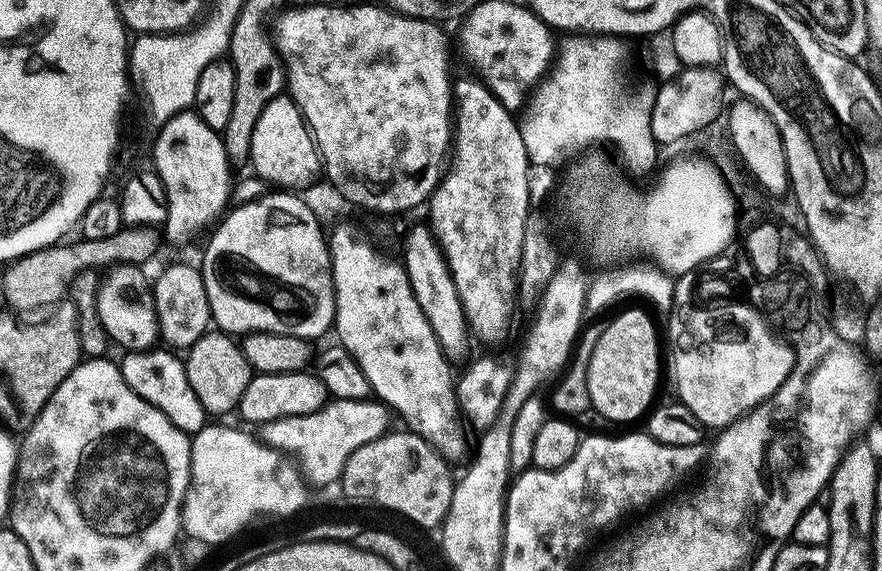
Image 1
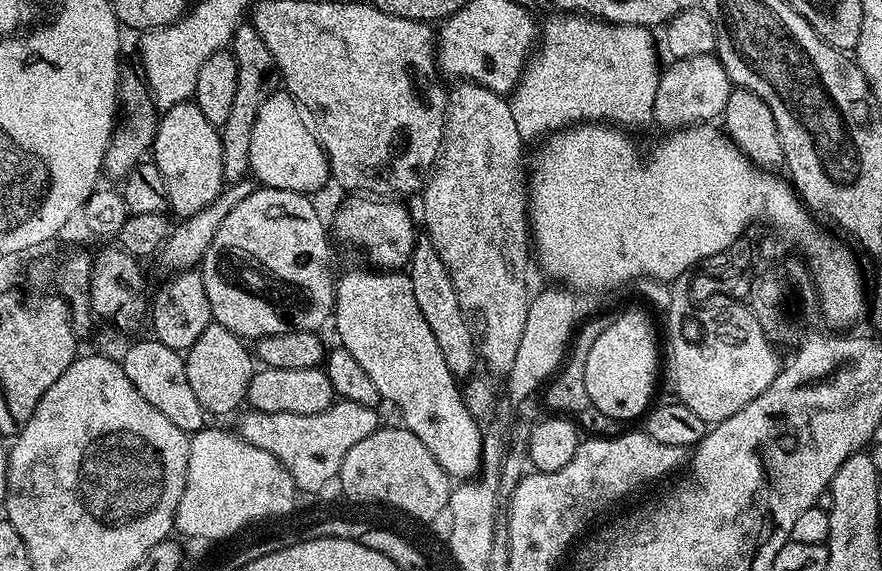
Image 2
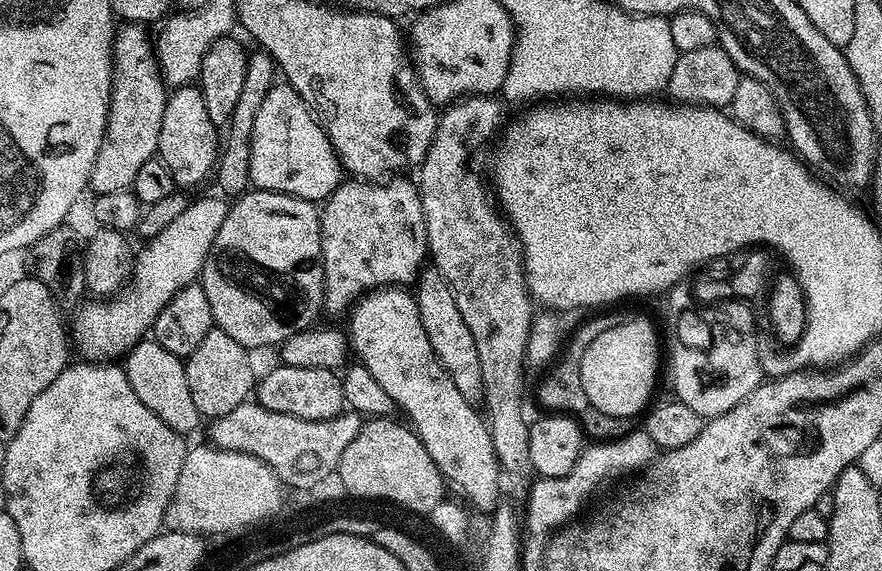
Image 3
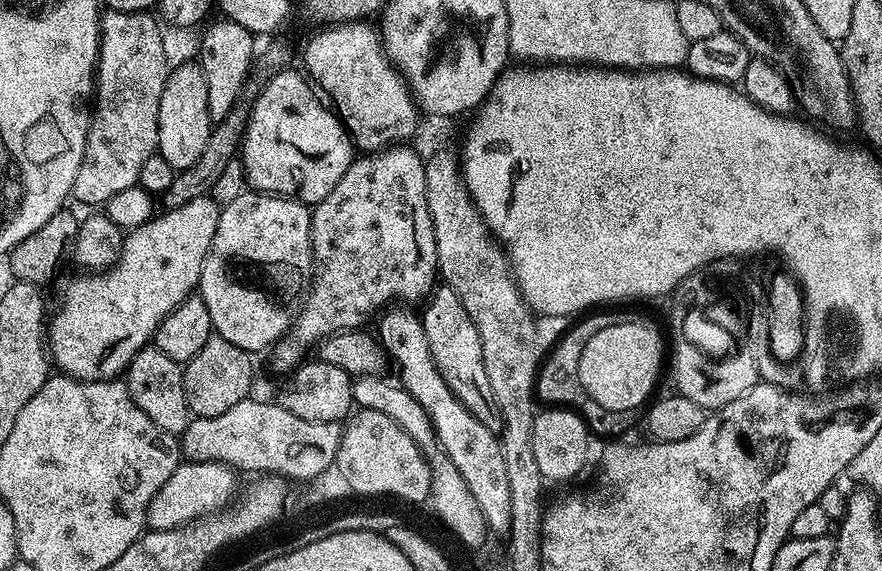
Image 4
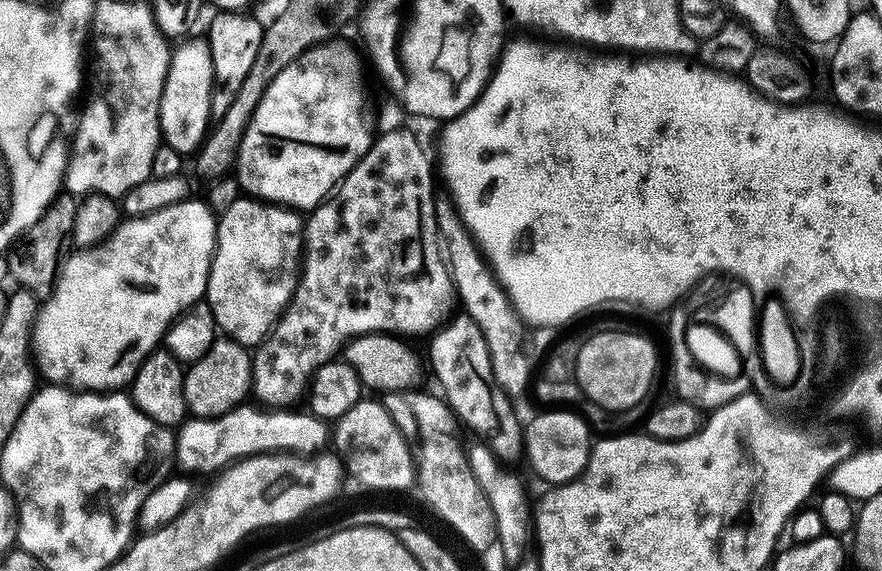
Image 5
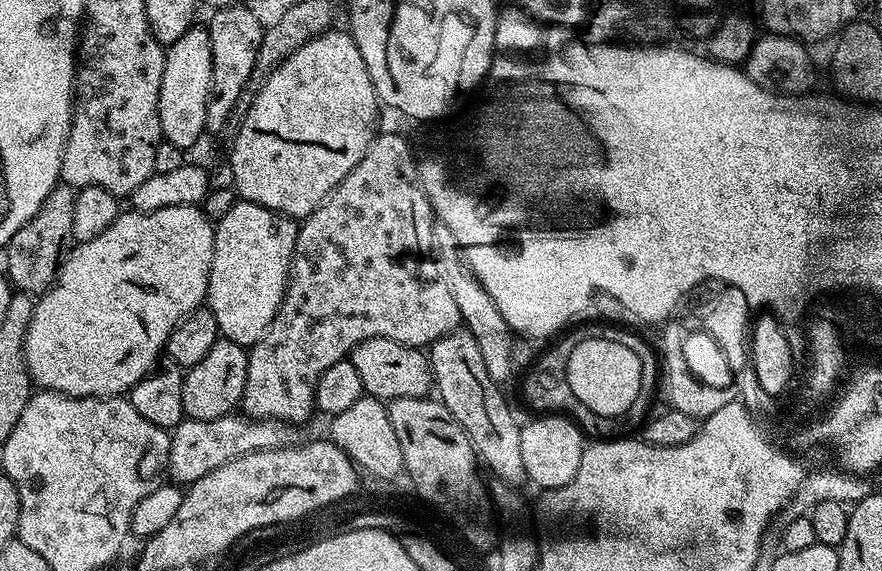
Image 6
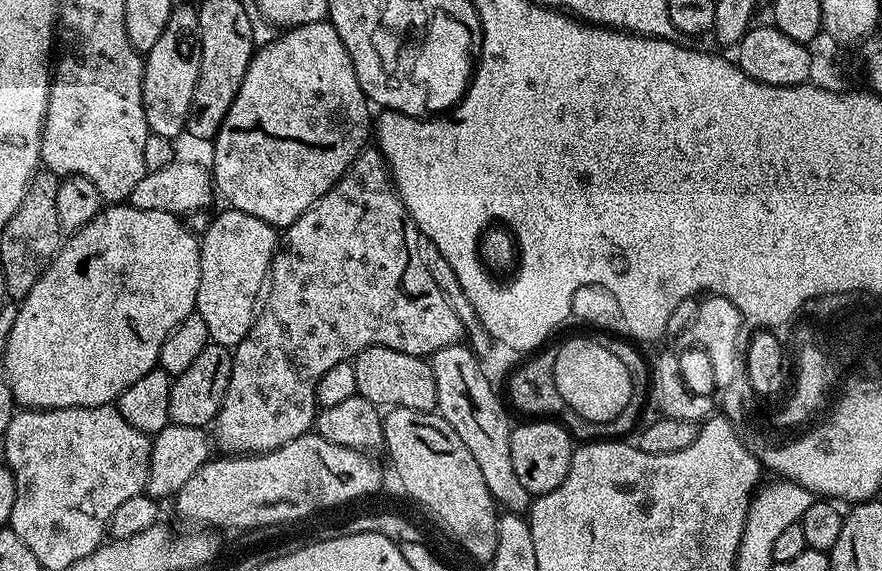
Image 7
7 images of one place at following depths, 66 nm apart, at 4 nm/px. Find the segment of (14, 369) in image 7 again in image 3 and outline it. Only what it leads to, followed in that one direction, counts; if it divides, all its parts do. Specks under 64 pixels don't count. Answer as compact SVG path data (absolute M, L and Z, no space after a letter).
M219 194L193 199L186 210L178 214L166 230L162 230L162 234L147 241L144 249L135 253L132 277L127 287L111 298L93 299L93 304L85 303L79 309L80 317L70 328L75 351L77 348L88 362L116 362L139 340L145 339L166 302L170 302L170 298L174 298L174 294L187 284L197 283L212 252L214 238L218 238L218 230L222 230L222 222L226 222L229 207L229 201Z

